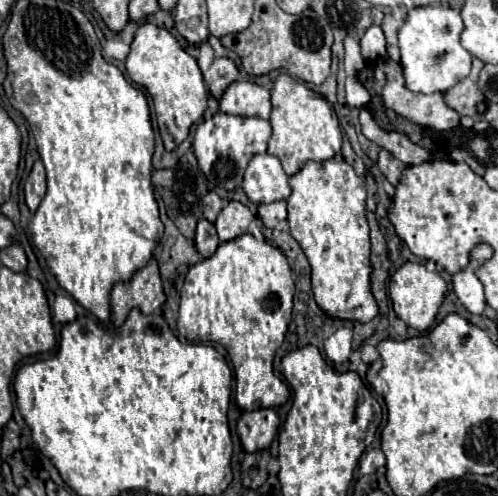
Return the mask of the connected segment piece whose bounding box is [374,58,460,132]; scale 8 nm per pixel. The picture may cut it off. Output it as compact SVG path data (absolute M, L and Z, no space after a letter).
M382 58L376 62L376 80L384 86L382 88L382 98L384 98L384 104L388 104L386 108L392 108L396 114L408 118L410 122L418 124L418 126L424 126L424 128L432 128L432 130L438 130L438 132L444 132L444 130L454 130L458 124L460 124L460 116L446 106L444 102L444 94L416 94L416 92L410 92L406 86L404 86L404 76L402 76L402 68L400 64L392 64L390 60Z

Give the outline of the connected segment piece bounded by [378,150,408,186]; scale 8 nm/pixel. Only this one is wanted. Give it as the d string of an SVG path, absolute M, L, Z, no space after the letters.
M380 150L378 168L380 168L380 172L386 176L386 180L388 180L392 186L398 186L400 176L402 176L402 170L408 168L408 164L396 160L396 158L394 158L392 154L388 154L386 150Z

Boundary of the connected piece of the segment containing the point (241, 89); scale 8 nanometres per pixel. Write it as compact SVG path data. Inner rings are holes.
M250 80L230 84L220 100L220 112L234 116L258 116L268 120L270 108L270 92Z

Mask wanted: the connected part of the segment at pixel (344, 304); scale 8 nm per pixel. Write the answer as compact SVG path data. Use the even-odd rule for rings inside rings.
M340 156L332 158L332 160L326 160L326 162L306 162L306 166L290 178L290 186L292 186L292 194L288 198L288 224L290 224L290 234L292 238L302 246L308 262L310 262L310 268L312 268L312 294L314 294L314 300L316 304L320 306L320 310L332 318L338 318L338 320L350 320L350 322L370 322L376 314L378 314L378 304L372 296L372 290L370 290L370 272L372 272L372 266L370 266L370 228L368 228L368 220L366 220L366 186L364 186L364 180L356 176L354 168Z

